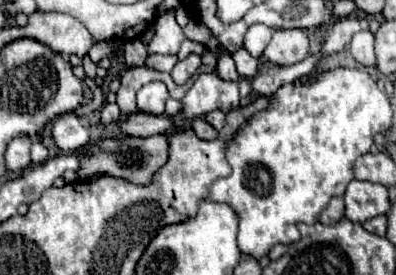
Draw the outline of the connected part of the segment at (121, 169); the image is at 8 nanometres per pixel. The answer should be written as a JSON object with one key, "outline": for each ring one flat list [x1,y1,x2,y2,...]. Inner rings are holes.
{"outline":[[149,136,149,138,125,138,125,140,115,140,115,138,103,138,97,142,97,148,93,152,87,152,81,160,79,178,81,180,95,180,97,176,109,174,117,178,127,178,133,184,145,186,151,182,153,174,167,162,167,136]]}

